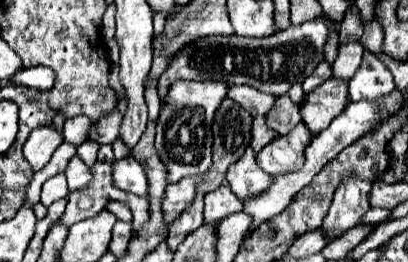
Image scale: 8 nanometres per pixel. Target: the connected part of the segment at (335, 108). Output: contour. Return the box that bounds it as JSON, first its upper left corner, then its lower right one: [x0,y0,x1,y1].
[299,77,347,133]

